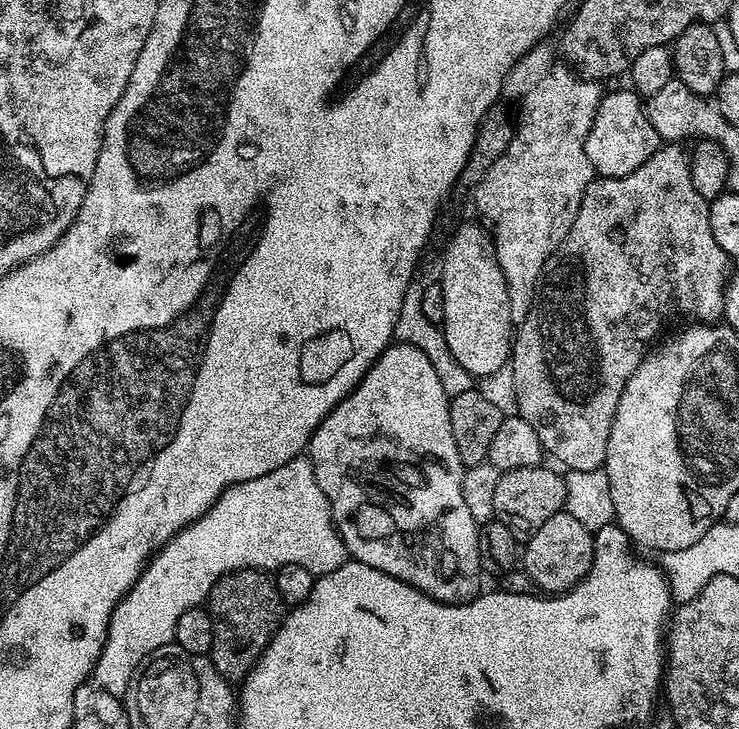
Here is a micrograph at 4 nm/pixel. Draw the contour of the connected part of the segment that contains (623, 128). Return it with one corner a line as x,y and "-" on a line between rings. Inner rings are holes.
612,92
601,95
600,105
594,114
594,122
590,126
590,134
586,138
586,158
590,158
592,171
597,177
609,176
615,180
620,176
638,170
649,160
662,141
654,126
650,126
650,118
646,111
645,101
639,92

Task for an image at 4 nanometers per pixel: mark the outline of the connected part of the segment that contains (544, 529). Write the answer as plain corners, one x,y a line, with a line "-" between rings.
565,510
556,512
552,518
529,537
522,548
522,568
544,594
563,594
575,584
581,584
591,570
596,553
594,532
578,522

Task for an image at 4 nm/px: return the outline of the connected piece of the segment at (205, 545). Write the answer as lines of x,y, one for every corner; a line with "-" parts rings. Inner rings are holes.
307,455
296,456
286,462
286,466
278,466
278,470
262,474
262,478
238,482
226,489
214,502
214,506
206,510
206,514
182,529
149,560
138,582
134,582
134,586
112,611
106,642
91,679
99,688
106,690
106,694
123,698
128,692
132,675
136,673
136,667
150,654
154,654
154,650
175,641
178,618
182,618
186,610
201,607
207,601
212,587
226,574
236,572
239,568
259,568
261,572
272,574
282,566
302,566
302,570
310,570
312,576
319,578
329,576
347,564
349,559
348,548
332,520
330,502
326,494
322,494
318,478
314,478
312,462

